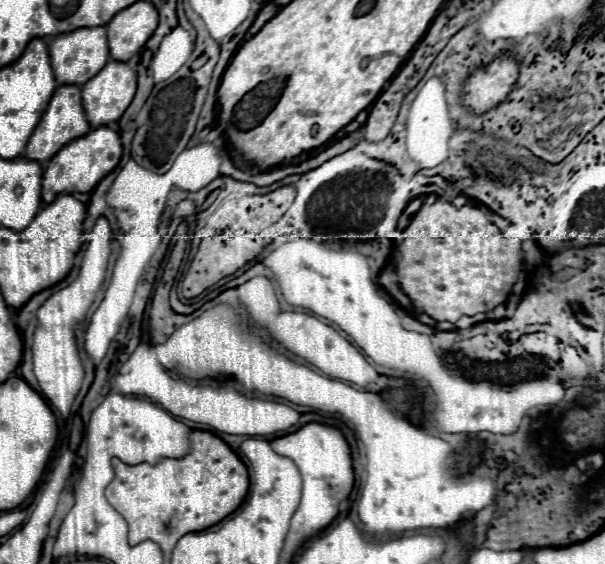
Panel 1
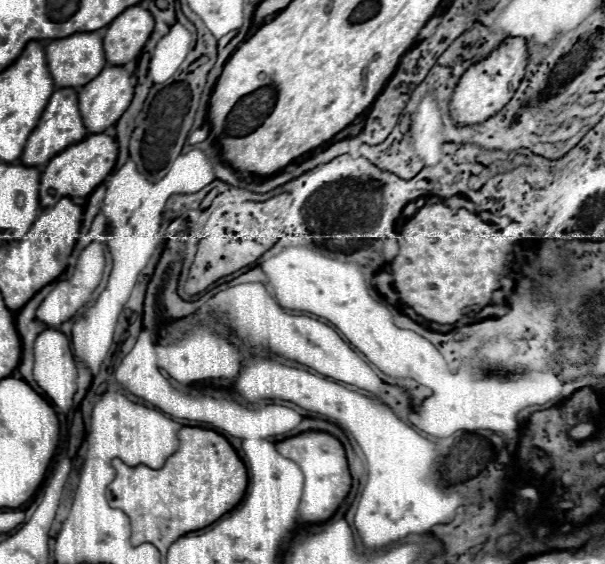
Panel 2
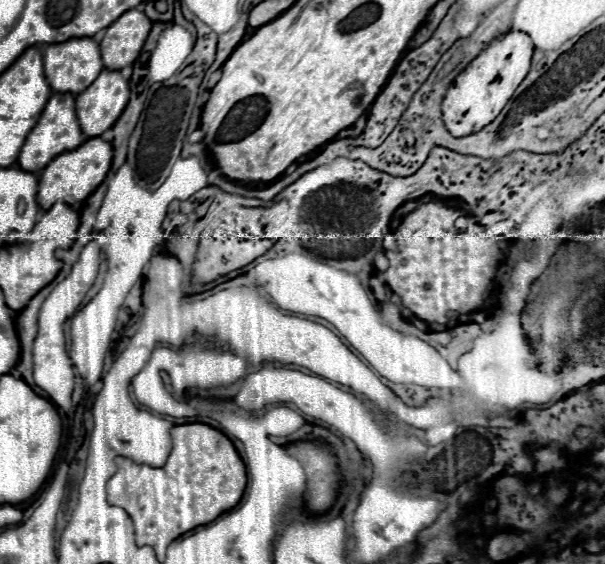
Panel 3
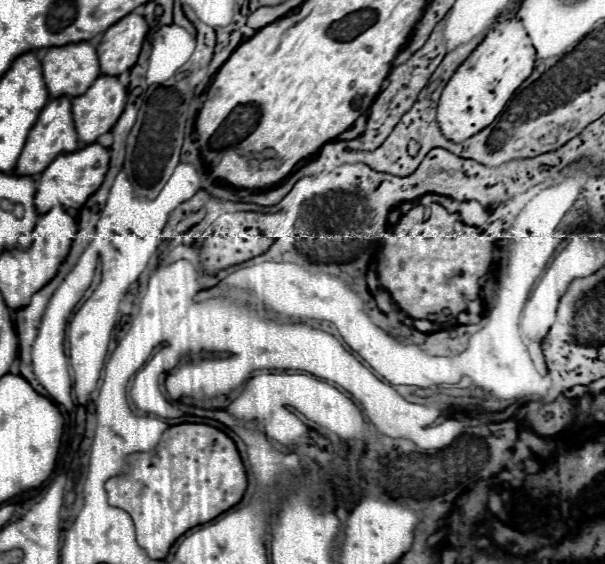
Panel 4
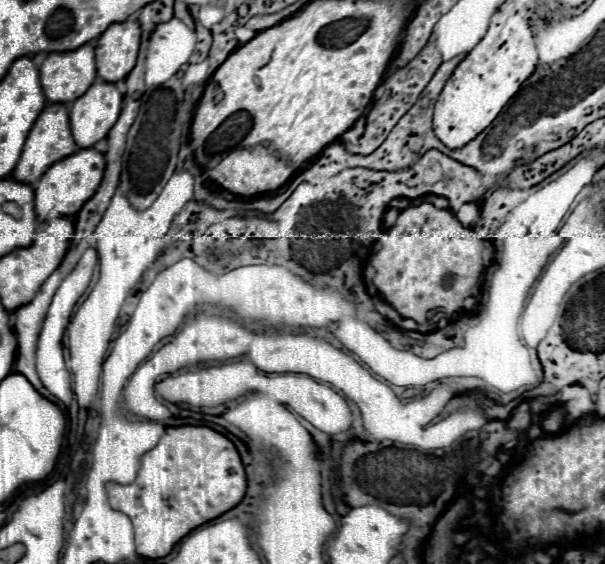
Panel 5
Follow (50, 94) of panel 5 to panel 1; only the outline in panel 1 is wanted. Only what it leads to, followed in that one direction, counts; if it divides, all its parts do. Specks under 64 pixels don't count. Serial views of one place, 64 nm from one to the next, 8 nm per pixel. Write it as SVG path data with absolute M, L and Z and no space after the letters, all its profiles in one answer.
M96 26L96 28L78 28L74 32L68 34L60 34L56 36L50 46L50 64L56 76L56 82L60 86L66 84L84 84L88 82L88 78L94 78L108 62L110 54L108 54L108 42L106 42L106 28L104 26Z

